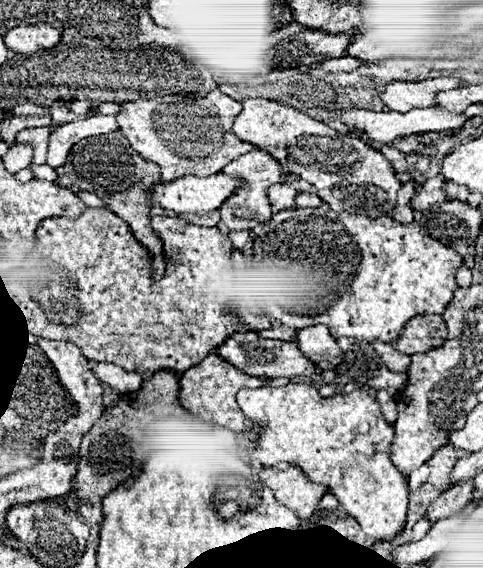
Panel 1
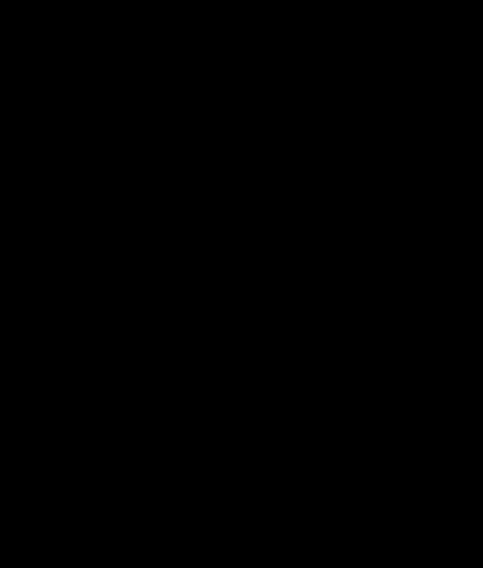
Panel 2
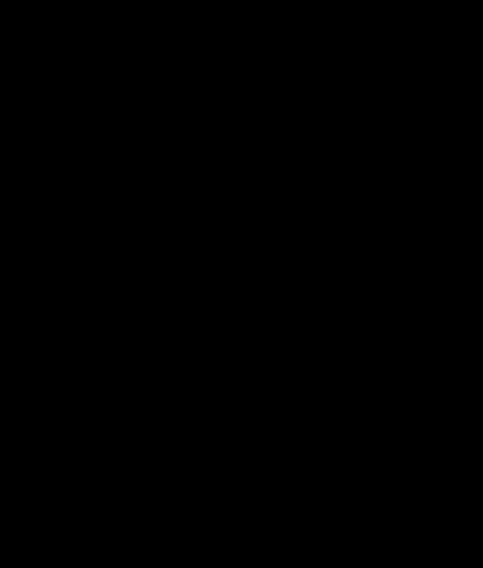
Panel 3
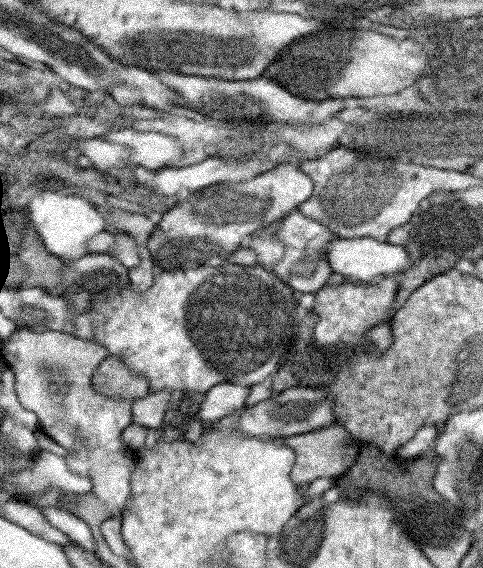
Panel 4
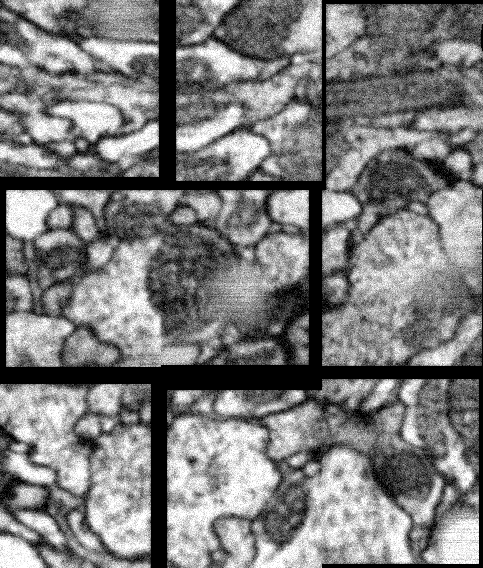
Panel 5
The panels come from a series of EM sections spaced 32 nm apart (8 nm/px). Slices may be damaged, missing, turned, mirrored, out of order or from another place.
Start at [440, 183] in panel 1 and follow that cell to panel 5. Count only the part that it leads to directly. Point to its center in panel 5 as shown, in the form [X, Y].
[85, 226]

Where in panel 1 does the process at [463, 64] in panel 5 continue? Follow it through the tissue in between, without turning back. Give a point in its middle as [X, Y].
[32, 39]

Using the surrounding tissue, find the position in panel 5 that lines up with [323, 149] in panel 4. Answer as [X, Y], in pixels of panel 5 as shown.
[276, 107]

